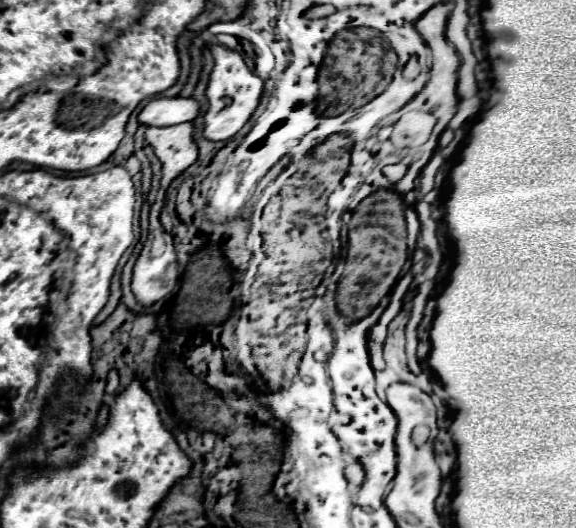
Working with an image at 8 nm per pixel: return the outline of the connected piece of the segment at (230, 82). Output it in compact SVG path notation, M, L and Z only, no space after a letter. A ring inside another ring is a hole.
M211 46L211 54L215 58L215 66L209 78L209 86L207 86L207 100L209 100L209 110L205 112L205 138L219 142L219 140L229 140L231 136L235 136L245 124L247 120L253 116L253 112L257 110L261 96L263 96L263 78L259 78L257 74L253 74L247 64L243 62L241 54L235 50L229 50L225 46Z

